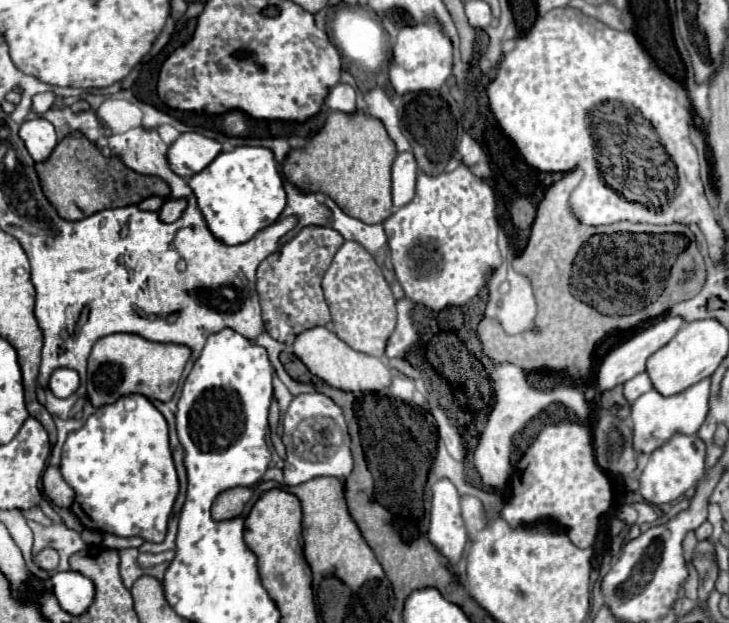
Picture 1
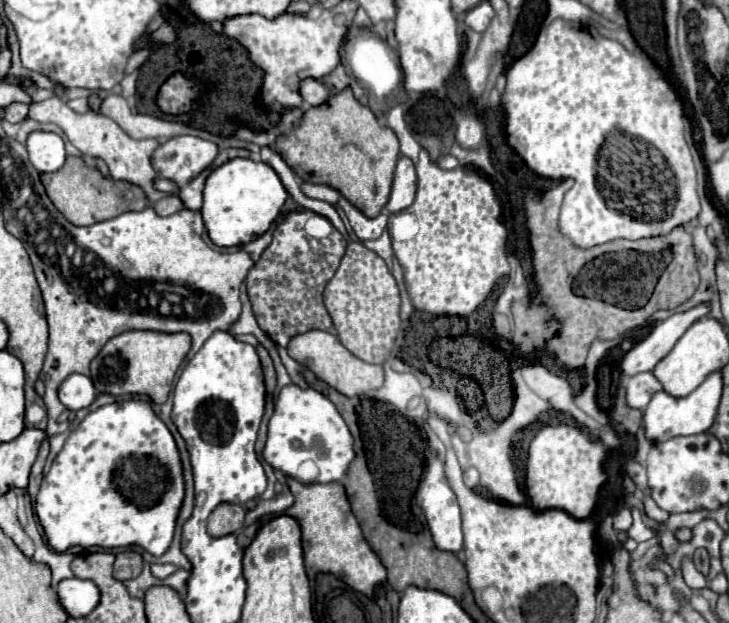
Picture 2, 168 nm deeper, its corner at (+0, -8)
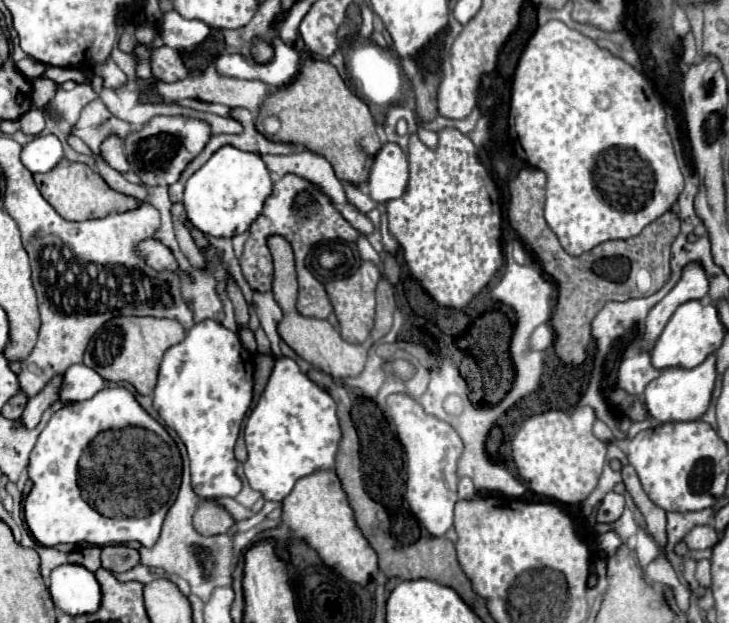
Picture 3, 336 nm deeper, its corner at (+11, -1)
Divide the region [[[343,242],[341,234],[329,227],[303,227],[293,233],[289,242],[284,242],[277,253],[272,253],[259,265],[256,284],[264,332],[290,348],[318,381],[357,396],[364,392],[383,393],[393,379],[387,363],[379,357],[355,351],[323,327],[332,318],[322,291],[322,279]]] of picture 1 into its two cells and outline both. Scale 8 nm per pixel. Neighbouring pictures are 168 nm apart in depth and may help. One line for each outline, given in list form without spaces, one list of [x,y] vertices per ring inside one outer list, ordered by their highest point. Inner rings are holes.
[[[303,227],[298,232],[293,233],[289,242],[284,242],[277,253],[272,253],[259,265],[256,284],[262,310],[264,332],[267,332],[272,339],[276,339],[280,343],[284,343],[287,348],[290,348],[295,342],[295,338],[303,331],[313,327],[325,326],[331,321],[329,306],[325,301],[324,291],[322,291],[322,279],[343,242],[344,239],[341,234],[329,227]]]
[[[319,326],[303,331],[295,338],[290,350],[304,363],[311,374],[317,376],[318,381],[328,383],[335,389],[358,396],[364,392],[383,393],[391,386],[393,375],[391,375],[391,368],[387,367],[387,363],[383,363],[379,357],[355,351],[327,327]]]

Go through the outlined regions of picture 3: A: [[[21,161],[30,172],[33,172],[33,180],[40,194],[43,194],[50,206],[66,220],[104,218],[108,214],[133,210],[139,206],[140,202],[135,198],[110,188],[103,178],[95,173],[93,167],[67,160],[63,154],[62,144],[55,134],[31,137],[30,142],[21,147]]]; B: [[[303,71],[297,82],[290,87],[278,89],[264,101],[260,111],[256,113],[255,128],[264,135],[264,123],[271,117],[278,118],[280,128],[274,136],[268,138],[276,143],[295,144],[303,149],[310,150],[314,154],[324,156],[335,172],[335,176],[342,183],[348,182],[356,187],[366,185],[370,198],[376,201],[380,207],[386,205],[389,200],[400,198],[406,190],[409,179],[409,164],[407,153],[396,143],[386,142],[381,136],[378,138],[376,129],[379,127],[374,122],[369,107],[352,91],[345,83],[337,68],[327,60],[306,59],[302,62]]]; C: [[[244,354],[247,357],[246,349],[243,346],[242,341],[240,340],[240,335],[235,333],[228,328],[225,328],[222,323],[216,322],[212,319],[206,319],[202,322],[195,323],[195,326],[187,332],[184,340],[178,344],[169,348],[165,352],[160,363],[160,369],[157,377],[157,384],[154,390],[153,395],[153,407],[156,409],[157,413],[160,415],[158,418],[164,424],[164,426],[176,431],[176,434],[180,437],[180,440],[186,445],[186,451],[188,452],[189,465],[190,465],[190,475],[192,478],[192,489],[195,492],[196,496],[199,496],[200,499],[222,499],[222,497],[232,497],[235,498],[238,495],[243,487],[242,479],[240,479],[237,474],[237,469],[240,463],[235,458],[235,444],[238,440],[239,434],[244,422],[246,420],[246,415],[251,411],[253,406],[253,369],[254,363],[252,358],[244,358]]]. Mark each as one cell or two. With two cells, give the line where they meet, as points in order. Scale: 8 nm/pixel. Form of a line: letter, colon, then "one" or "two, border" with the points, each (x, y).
A: two, border (63, 157), (47, 171), (33, 174)
B: two, border (384, 141), (373, 157), (366, 184)
C: one

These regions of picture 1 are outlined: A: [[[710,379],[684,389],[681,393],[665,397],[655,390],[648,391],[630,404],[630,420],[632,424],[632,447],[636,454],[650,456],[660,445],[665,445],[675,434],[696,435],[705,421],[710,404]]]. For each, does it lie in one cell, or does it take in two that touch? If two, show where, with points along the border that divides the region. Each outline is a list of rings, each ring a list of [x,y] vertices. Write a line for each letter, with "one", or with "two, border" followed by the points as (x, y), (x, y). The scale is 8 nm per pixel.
A: one

